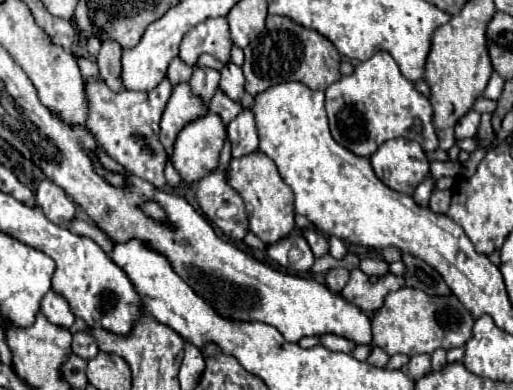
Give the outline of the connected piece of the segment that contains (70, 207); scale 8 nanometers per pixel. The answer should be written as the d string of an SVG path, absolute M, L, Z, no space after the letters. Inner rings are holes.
M42 181L36 189L36 203L44 209L46 217L52 223L68 225L74 219L76 203L64 193L62 187L58 187L52 181Z

